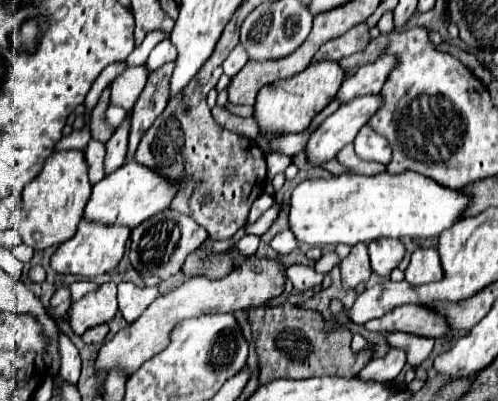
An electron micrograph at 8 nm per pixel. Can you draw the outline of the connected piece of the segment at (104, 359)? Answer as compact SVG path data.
M252 256L240 266L236 266L228 276L224 278L206 278L206 276L194 276L186 280L180 288L174 292L168 292L164 296L158 296L146 310L144 314L128 324L124 330L120 330L110 342L106 342L100 348L96 368L100 374L106 374L110 368L120 366L126 370L126 374L136 372L146 360L156 356L160 350L164 350L170 344L170 332L172 328L186 320L186 318L196 318L212 312L234 312L234 310L246 310L246 308L256 308L268 304L272 298L280 296L284 292L286 284L286 268L278 260L268 260L268 258L258 258Z

